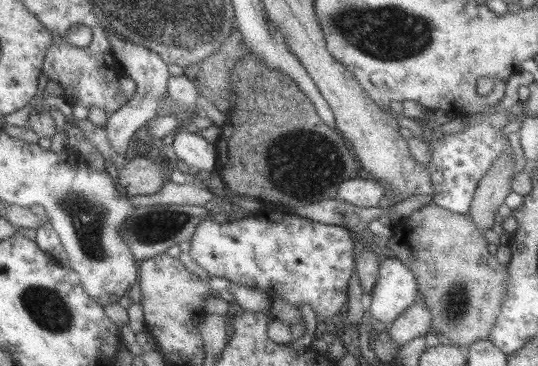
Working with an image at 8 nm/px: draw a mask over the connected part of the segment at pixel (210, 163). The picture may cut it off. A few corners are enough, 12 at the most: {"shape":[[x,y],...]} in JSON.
{"shape":[[180,130],[171,145],[193,171],[213,172],[220,161],[214,143]]}

